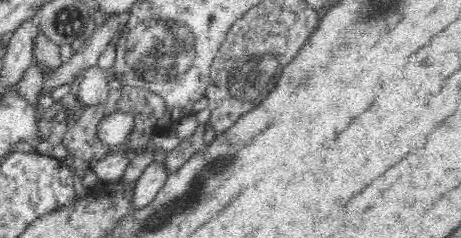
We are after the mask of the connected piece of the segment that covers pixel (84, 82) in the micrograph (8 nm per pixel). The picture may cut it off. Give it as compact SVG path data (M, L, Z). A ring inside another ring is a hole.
M97 65L87 69L76 82L78 97L85 107L104 104L112 91L109 81L106 80L105 71Z

